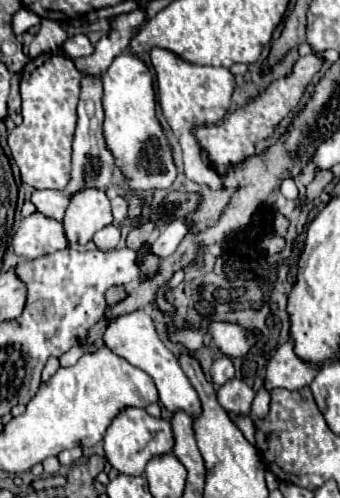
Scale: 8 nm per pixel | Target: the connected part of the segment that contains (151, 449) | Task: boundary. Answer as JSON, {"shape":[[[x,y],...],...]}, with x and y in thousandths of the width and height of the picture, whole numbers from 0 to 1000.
{"shape":[[[368,819],[315,859],[303,880],[303,900],[309,900],[309,920],[344,948],[379,956],[415,956],[438,924],[474,912],[497,912],[509,904],[509,855],[497,855],[497,843],[450,839],[415,819]]]}

